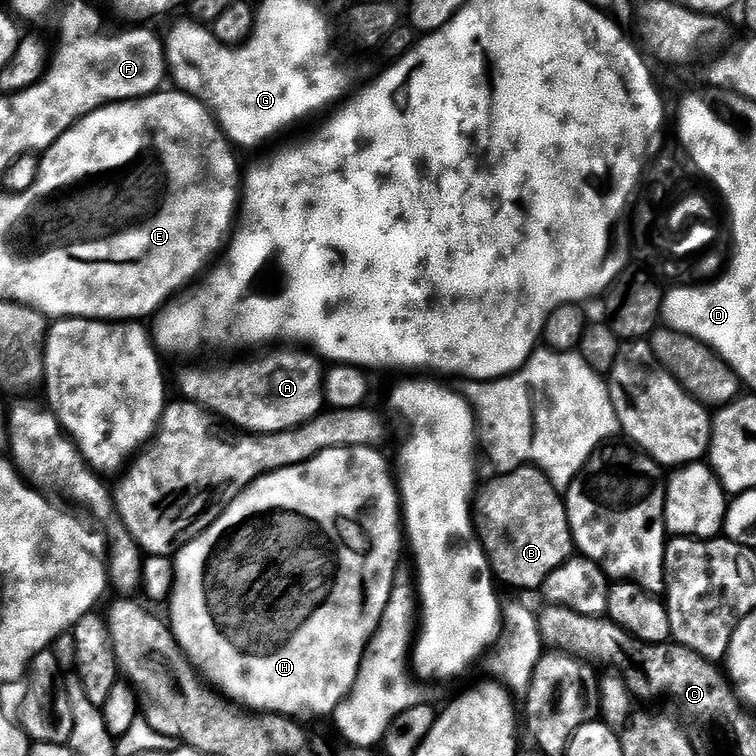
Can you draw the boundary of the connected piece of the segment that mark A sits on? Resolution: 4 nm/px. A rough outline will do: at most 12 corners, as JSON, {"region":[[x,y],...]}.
{"region":[[312,356],[184,372],[179,395],[248,434],[325,411]]}

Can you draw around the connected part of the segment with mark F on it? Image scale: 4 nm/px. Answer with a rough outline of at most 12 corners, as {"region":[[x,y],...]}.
{"region":[[88,6],[62,18],[43,75],[77,123],[159,91],[164,48],[148,26],[102,34]]}

